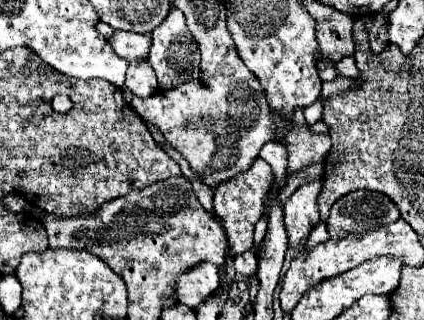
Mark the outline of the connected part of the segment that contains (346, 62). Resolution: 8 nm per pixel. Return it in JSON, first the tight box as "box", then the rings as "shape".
{"box":[336,57,360,79],"shape":[[[342,57],[342,59],[336,63],[336,69],[338,69],[338,75],[344,75],[344,77],[356,79],[356,77],[360,75],[360,69],[356,67],[354,57]]]}

